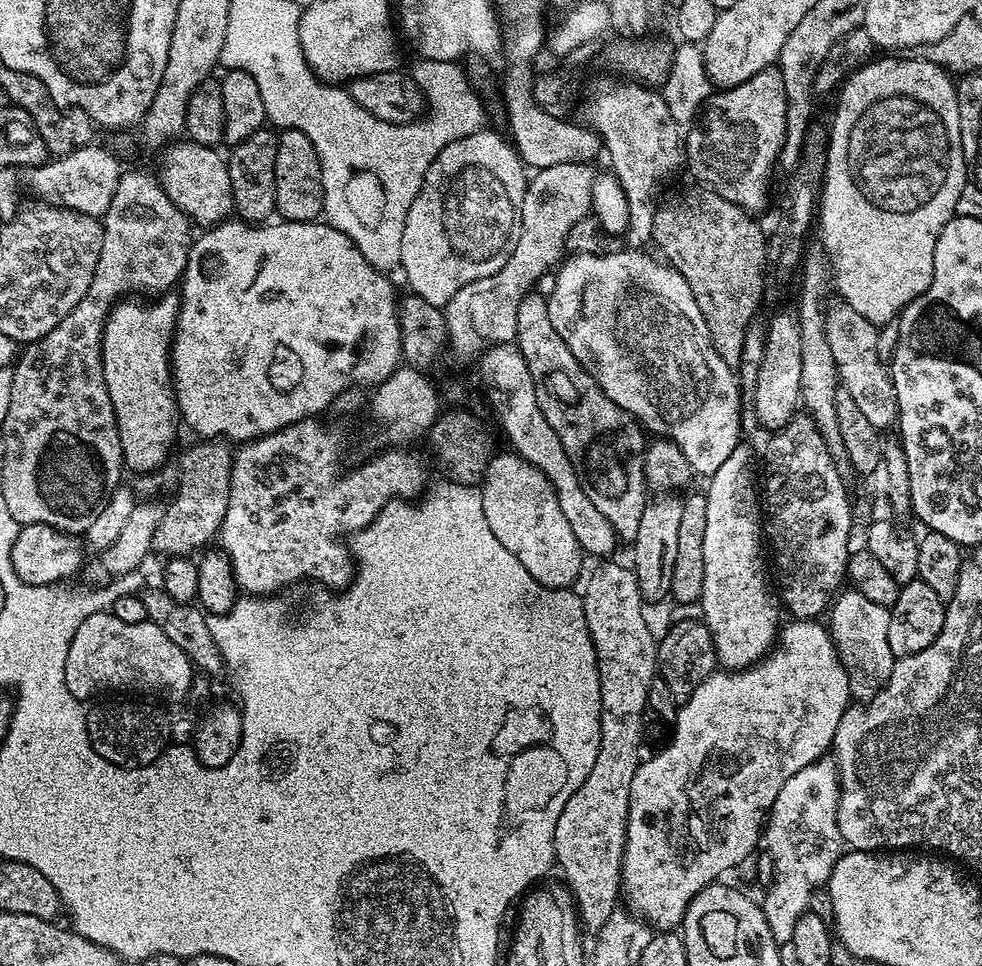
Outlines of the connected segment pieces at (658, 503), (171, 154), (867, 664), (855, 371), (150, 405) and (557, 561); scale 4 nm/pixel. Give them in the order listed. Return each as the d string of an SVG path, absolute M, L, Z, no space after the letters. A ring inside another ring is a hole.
M660 494L649 499L638 522L638 534L630 541L630 564L638 578L638 590L648 602L667 601L670 596L670 578L674 574L674 561L678 555L678 525L682 523L684 509L684 500L676 496L679 495Z
M187 138L169 143L163 149L164 157L158 171L160 185L166 190L170 202L186 213L193 225L201 224L199 227L204 230L223 224L234 212L228 161L216 151L215 147L207 148Z
M853 588L843 589L831 605L828 629L844 669L847 670L852 697L857 701L875 699L887 687L890 674L895 671L897 657L890 649L889 614L888 608L871 602L870 598Z
M837 299L836 304L829 303L825 314L826 340L830 344L831 353L834 354L834 362L837 363L837 373L843 391L854 398L858 410L862 415L881 430L897 423L896 395L892 385L892 373L889 365L878 354L878 338L880 337L877 325L872 324L854 306L850 306L844 300Z
M169 290L155 298L148 298L145 304L135 304L137 301L132 298L125 299L117 303L108 314L108 320L104 323L104 333L102 334L102 370L106 378L106 390L110 390L110 402L114 410L114 418L118 426L118 438L122 446L124 462L129 473L139 474L142 472L153 472L170 459L172 453L172 443L176 440L176 420L178 424L178 409L176 406L176 389L172 382L172 339L176 336L176 323L180 313L180 297L175 291Z
M493 455L488 461L488 468L482 477L482 510L486 514L486 522L490 522L490 530L494 530L494 538L530 570L532 577L542 586L547 588L568 588L585 571L585 553L580 547L578 538L574 536L574 530L570 528L570 522L566 522L566 514L562 512L562 506L558 506L558 494L554 486L542 474L542 470L535 468L531 462L518 455L508 456Z

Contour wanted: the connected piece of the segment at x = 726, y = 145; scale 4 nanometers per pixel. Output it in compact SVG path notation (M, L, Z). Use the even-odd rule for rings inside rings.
M773 66L763 68L758 74L754 74L754 78L750 78L746 82L742 82L733 88L725 88L717 91L709 96L707 104L700 109L694 123L686 132L686 164L692 167L692 172L697 176L701 185L713 188L718 194L722 194L722 198L726 198L730 202L734 202L734 206L743 208L749 214L757 214L768 204L768 183L772 180L772 167L777 167L780 152L784 149L784 135L786 134L786 86L782 82L782 74L779 67Z

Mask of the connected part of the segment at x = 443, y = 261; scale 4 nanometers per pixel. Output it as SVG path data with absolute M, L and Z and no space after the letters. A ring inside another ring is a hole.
M488 131L458 138L442 149L426 170L422 190L410 202L410 214L406 214L406 226L402 226L400 268L412 287L409 289L431 304L448 304L462 286L470 286L470 282L502 270L520 237L520 207L529 182L529 177L524 176L526 165L507 139L504 141L498 133Z

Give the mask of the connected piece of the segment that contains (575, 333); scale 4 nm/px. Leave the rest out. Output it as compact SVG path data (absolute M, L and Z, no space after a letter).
M625 250L601 256L569 255L555 269L557 286L554 294L546 298L550 322L554 322L554 330L564 335L564 341L577 361L592 359L591 371L606 396L637 419L656 418L646 424L647 429L674 441L686 454L693 473L708 478L742 444L738 376L729 364L722 362L718 350L714 350L706 318L702 318L698 302L694 302L690 282L682 278L677 268L647 254L644 250Z

